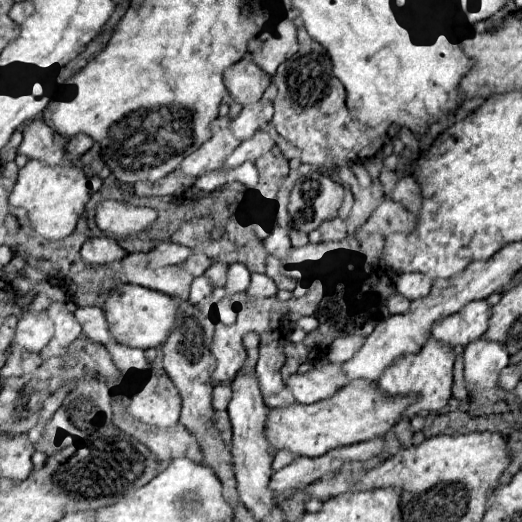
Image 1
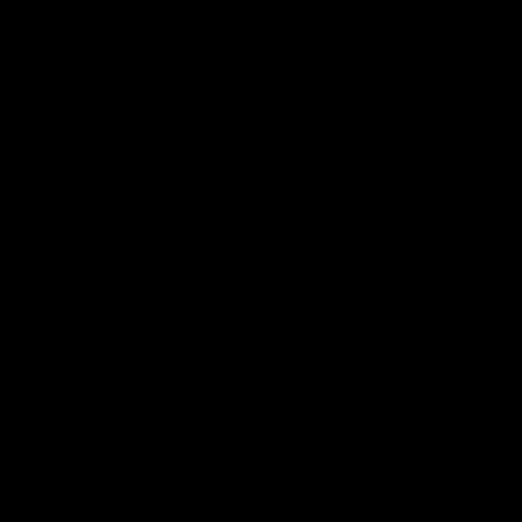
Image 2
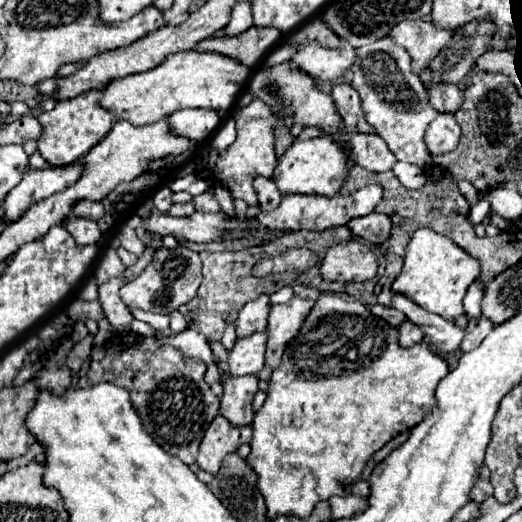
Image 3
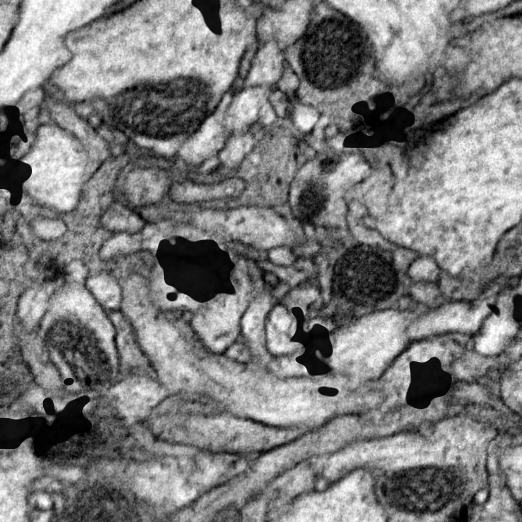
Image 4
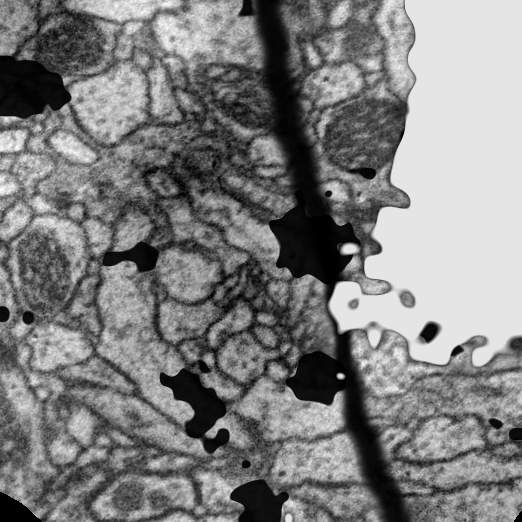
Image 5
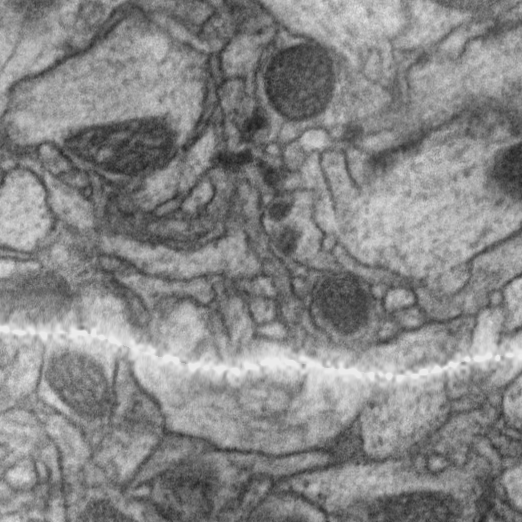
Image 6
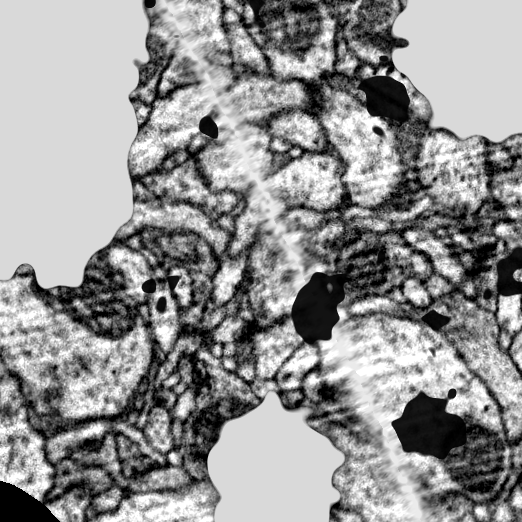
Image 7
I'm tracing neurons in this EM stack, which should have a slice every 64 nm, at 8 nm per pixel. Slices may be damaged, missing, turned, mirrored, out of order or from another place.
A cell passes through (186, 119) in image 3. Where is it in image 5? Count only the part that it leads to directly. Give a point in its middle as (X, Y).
(219, 385)

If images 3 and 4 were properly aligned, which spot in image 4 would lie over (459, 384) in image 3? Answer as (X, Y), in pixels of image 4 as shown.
(50, 58)

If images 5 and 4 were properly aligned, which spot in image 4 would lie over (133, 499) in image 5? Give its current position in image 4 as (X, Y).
(263, 506)

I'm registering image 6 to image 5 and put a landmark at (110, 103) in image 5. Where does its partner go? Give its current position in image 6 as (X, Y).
(21, 213)

